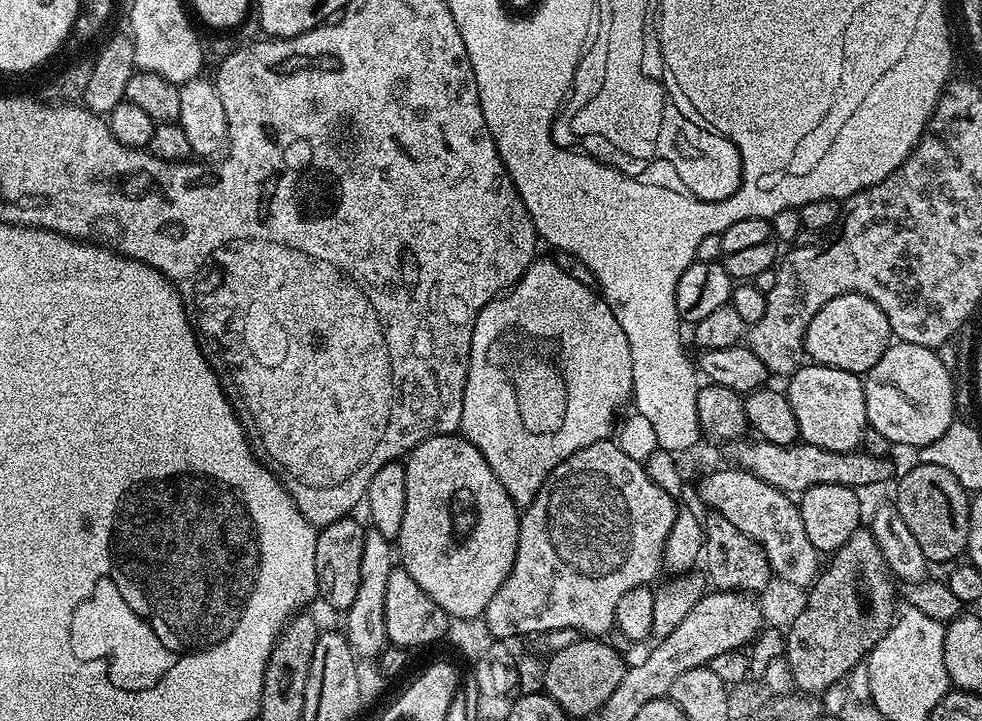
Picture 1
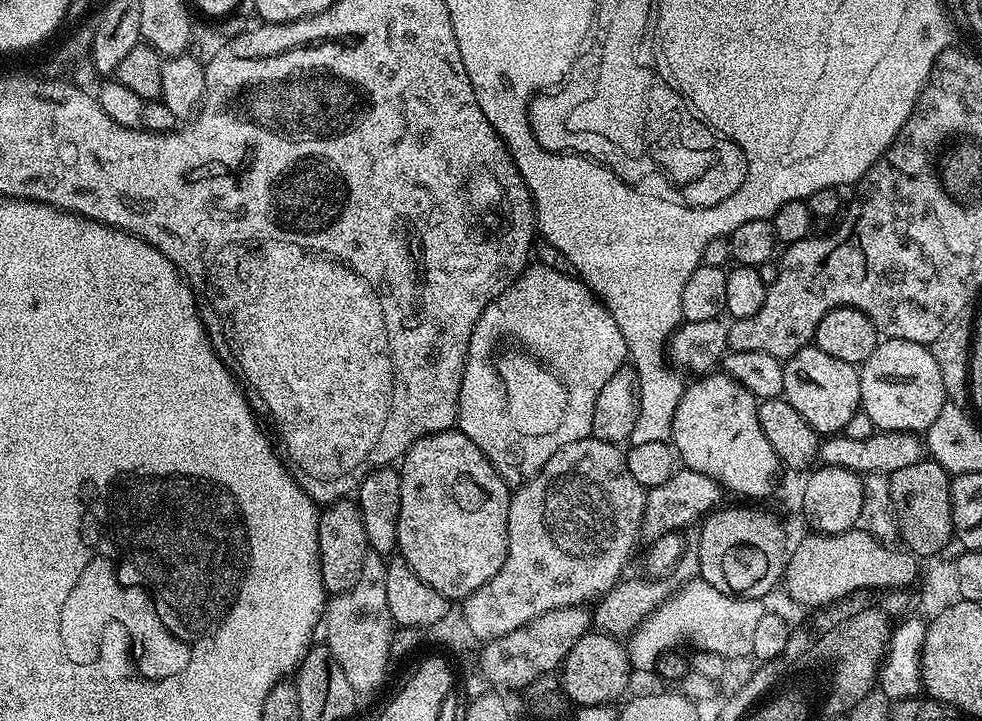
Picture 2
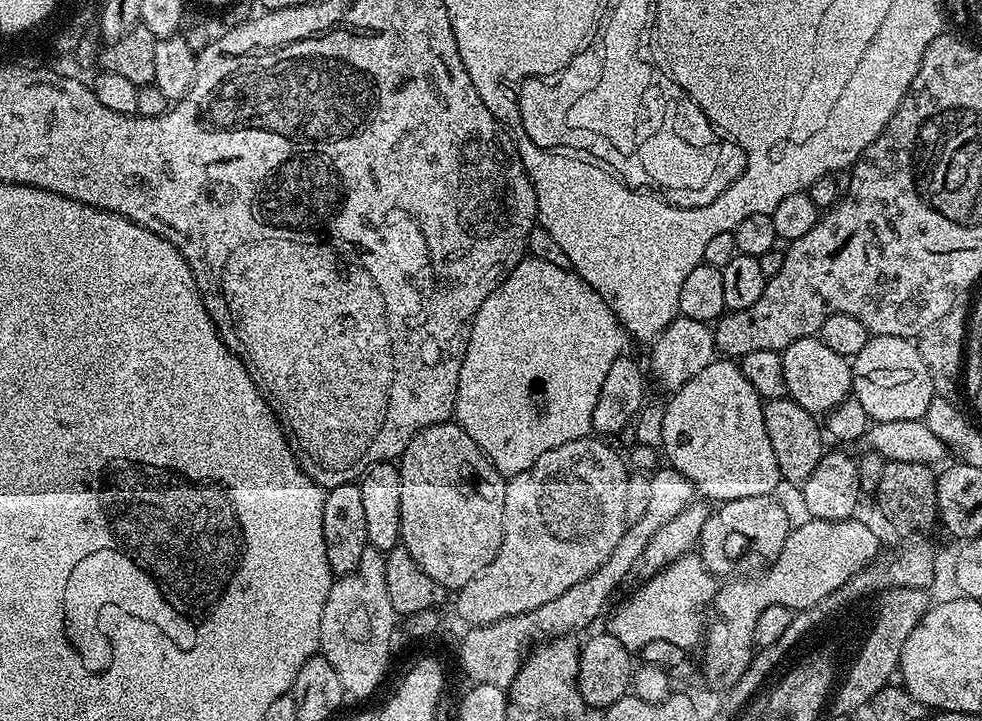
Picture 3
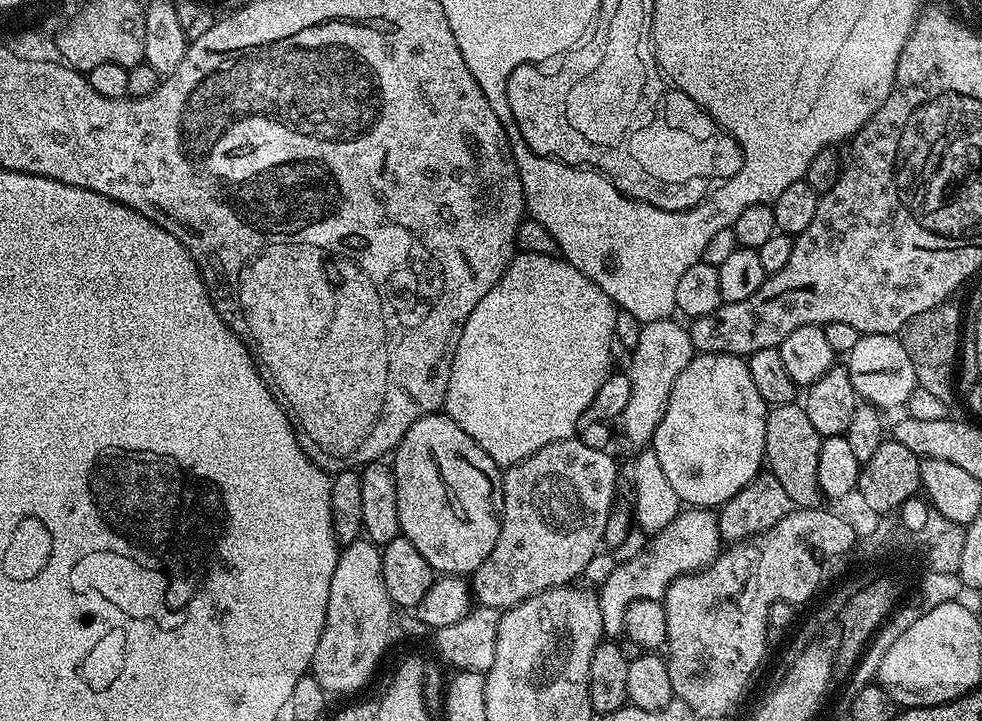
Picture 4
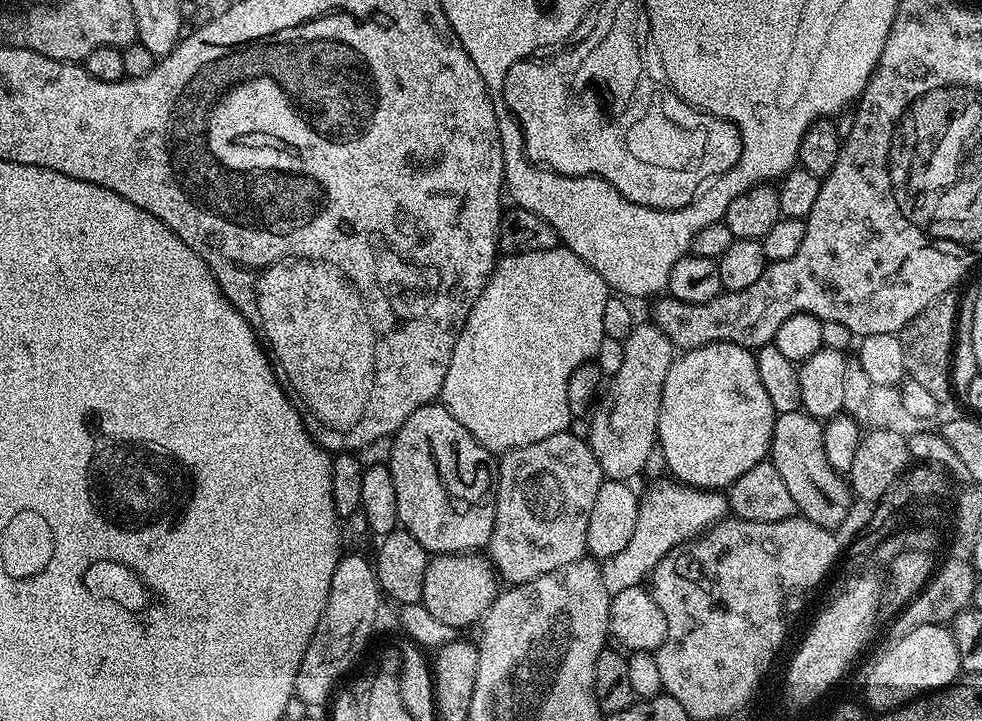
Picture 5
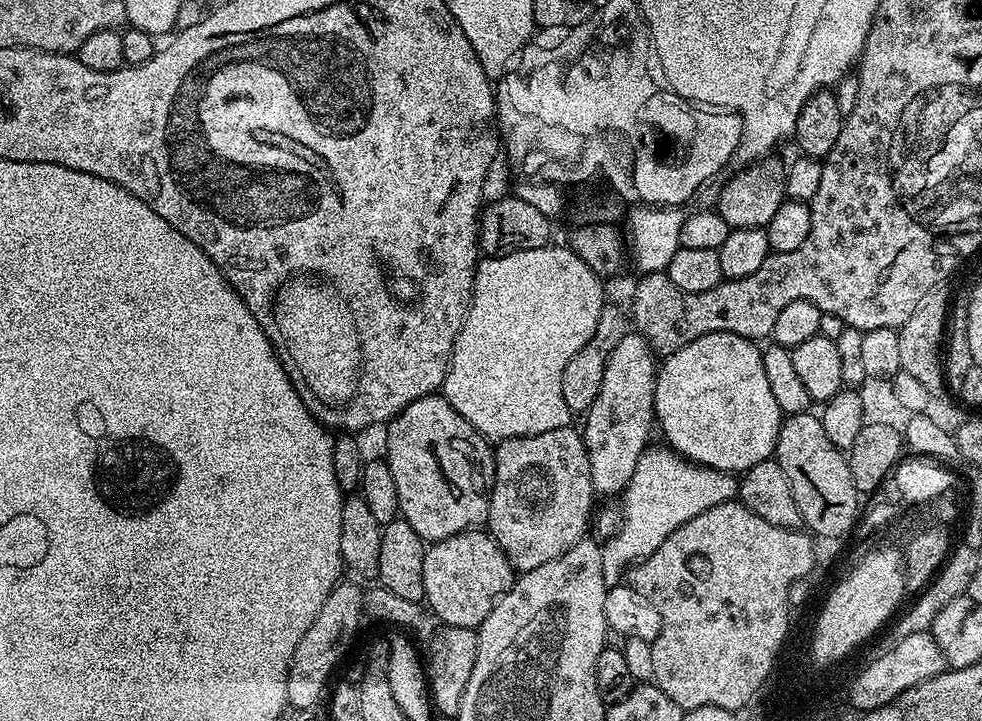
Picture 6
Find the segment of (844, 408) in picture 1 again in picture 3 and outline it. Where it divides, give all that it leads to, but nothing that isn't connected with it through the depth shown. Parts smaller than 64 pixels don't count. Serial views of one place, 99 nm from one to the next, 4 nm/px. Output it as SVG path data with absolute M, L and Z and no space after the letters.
M819 335L798 338L798 342L790 342L790 346L784 348L780 357L782 358L782 374L786 374L788 396L794 402L798 402L798 406L810 410L813 414L827 414L838 407L843 400L849 399L852 391L852 365L849 357L834 354L834 350L830 350L830 346L826 346L826 342L822 342Z

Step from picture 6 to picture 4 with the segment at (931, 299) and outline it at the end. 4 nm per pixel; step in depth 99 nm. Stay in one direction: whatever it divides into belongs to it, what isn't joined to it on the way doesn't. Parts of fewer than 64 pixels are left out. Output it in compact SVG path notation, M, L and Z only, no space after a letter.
M954 298L916 315L901 331L900 339L913 363L917 387L936 395L944 405L953 407L956 395L956 363L962 339L962 308Z

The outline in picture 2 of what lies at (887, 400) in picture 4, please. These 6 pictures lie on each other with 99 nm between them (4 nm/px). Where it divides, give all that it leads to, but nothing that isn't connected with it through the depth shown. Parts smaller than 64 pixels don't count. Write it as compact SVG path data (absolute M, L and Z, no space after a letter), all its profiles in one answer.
M881 339L859 370L861 409L881 432L927 433L946 403L938 362L931 347L918 342Z

